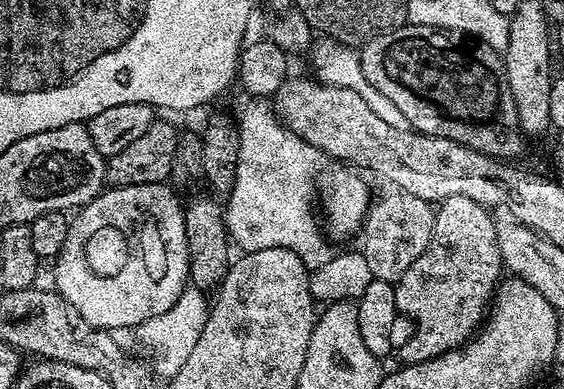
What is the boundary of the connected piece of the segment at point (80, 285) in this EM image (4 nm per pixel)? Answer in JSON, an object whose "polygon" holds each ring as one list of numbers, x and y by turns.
{"polygon":[[167,184,162,185,131,185,130,187,105,188,93,201,79,210,77,217,71,218,66,235,66,247,54,259,54,289,61,293,70,303,74,303,83,313,86,323,90,323,95,329,107,329,117,331,116,329,128,329,141,325,146,319,156,315,162,315,174,307,174,303,184,294,188,279,188,243,187,227,184,225,185,210,182,208,182,201,171,193,173,190]]}

